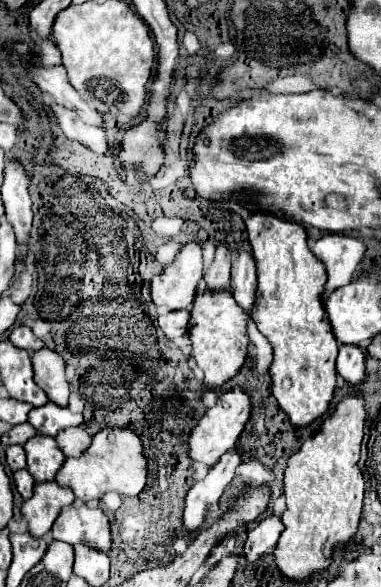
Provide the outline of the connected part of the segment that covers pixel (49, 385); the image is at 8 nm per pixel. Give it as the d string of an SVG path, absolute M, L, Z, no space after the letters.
M40 348L32 354L34 382L58 406L68 406L68 380L64 374L64 360L50 348Z

